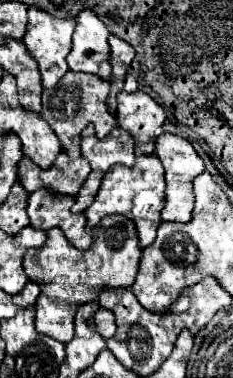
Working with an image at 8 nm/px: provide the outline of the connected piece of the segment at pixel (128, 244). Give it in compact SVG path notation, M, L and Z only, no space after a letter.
M108 215L92 229L92 245L86 251L76 249L60 229L50 229L44 247L28 249L24 269L30 281L38 281L42 291L36 301L36 331L56 341L68 343L74 337L74 315L78 305L96 301L102 289L132 287L140 269L140 239L136 225L122 215Z

